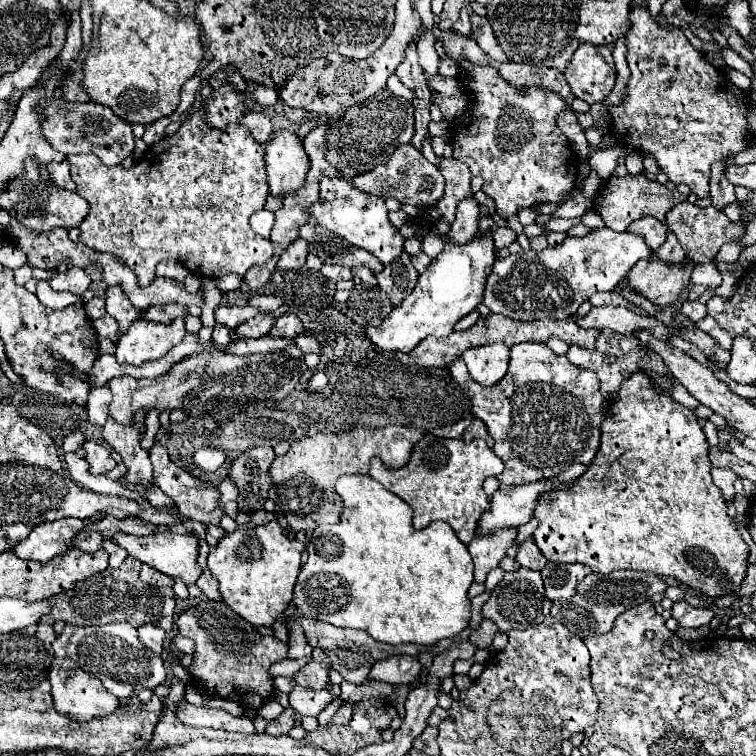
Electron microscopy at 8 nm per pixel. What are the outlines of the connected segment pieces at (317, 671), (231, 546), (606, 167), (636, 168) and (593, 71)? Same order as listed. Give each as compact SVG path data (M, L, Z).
M309 661L293 675L295 683L307 689L325 689L329 683L329 669L321 661Z
M269 521L261 527L237 529L233 533L227 533L217 543L217 547L211 549L211 553L207 557L207 565L219 583L219 591L223 595L223 601L235 613L239 613L245 621L249 621L255 627L259 627L259 625L271 627L281 617L281 613L289 607L289 603L293 599L293 585L295 585L299 569L301 569L301 563L299 563L301 553L303 553L303 543L297 539L289 539L283 533L283 527L279 525L279 521Z
M617 145L615 147L607 147L607 149L601 149L601 151L593 153L591 159L589 159L589 165L595 171L599 171L601 179L605 181L605 179L609 179L609 175L613 175L619 155L621 155L621 149Z
M633 151L626 157L626 168L630 174L637 174L644 170L642 159L639 153Z
M581 43L577 47L565 77L575 97L589 105L603 101L611 93L617 79L615 71L603 61L603 57L597 53L597 47L591 43Z

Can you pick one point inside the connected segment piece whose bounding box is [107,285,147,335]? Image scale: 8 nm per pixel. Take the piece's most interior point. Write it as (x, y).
(118, 306)

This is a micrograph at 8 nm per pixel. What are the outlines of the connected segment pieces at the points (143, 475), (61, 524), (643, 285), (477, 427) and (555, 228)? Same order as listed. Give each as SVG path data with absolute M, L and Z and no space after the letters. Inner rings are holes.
M109 417L103 427L103 437L121 455L123 463L129 469L123 479L149 487L153 485L153 467L147 451L141 447L143 431L145 421L133 421L133 425L117 425L117 421Z
M59 519L53 523L37 525L27 539L17 543L13 551L21 559L33 559L39 563L47 563L53 557L67 553L69 543L85 529L89 521L81 519Z
M653 257L651 263L637 261L627 273L625 287L641 293L657 307L667 307L679 299L681 291L689 285L693 265L675 265L669 267Z
M473 419L473 421L471 421L471 424L463 433L462 440L469 443L469 441L473 441L475 437L485 439L485 443L487 443L489 447L493 447L493 443L495 443L493 437L487 433L487 427L485 427L485 423L483 423L481 419Z
M579 217L575 219L552 218L541 227L534 224L534 235L543 234L545 231L567 233L573 225L579 225Z

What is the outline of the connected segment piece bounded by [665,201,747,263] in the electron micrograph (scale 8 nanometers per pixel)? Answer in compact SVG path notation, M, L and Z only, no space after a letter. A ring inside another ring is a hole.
M687 201L679 203L677 207L673 207L673 209L667 213L665 221L667 221L669 229L677 235L681 247L685 249L687 259L693 261L693 263L713 261L715 255L717 255L717 251L719 251L719 247L721 247L723 243L731 243L731 241L735 241L737 237L741 237L741 235L745 233L745 225L747 225L745 221L733 223L723 211L713 209L713 205L709 205L709 207L697 207L697 205L687 203Z

